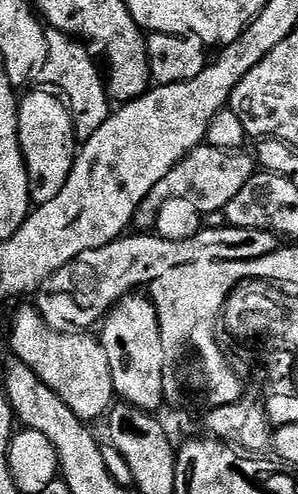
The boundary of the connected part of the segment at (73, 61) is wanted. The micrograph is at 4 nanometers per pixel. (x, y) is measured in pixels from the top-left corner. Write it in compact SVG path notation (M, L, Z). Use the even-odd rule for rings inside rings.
M60 35L56 38L49 44L48 59L37 71L36 79L42 82L39 84L49 85L53 88L58 87L59 89L56 89L59 92L66 92L67 96L65 95L65 98L69 102L80 102L80 108L73 106L71 113L75 118L76 138L83 143L92 137L108 120L112 112L111 106L107 106L108 103L110 104L110 97L107 93L101 70L99 73L95 63L90 58L82 57L82 51L79 47L81 44L65 35ZM56 38L58 39L56 40ZM80 123L84 123L84 127L88 127L88 123L92 123L92 131L80 131Z

